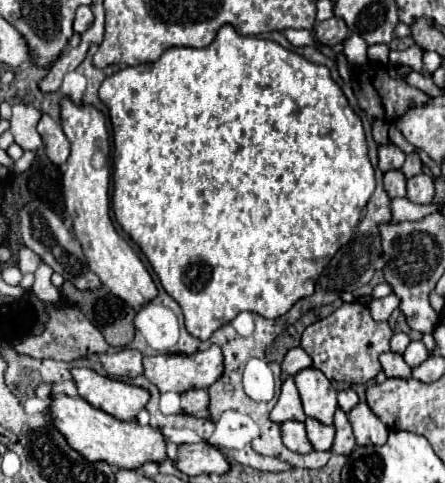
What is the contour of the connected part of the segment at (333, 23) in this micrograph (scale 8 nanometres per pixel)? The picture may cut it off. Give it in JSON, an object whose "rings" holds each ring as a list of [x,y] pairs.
{"rings":[[[337,16],[319,22],[319,24],[313,28],[313,32],[315,32],[315,38],[317,38],[321,44],[325,44],[325,46],[335,46],[337,42],[343,42],[343,40],[347,38],[347,26],[345,26],[345,22],[343,22],[341,18],[337,18]]]}

